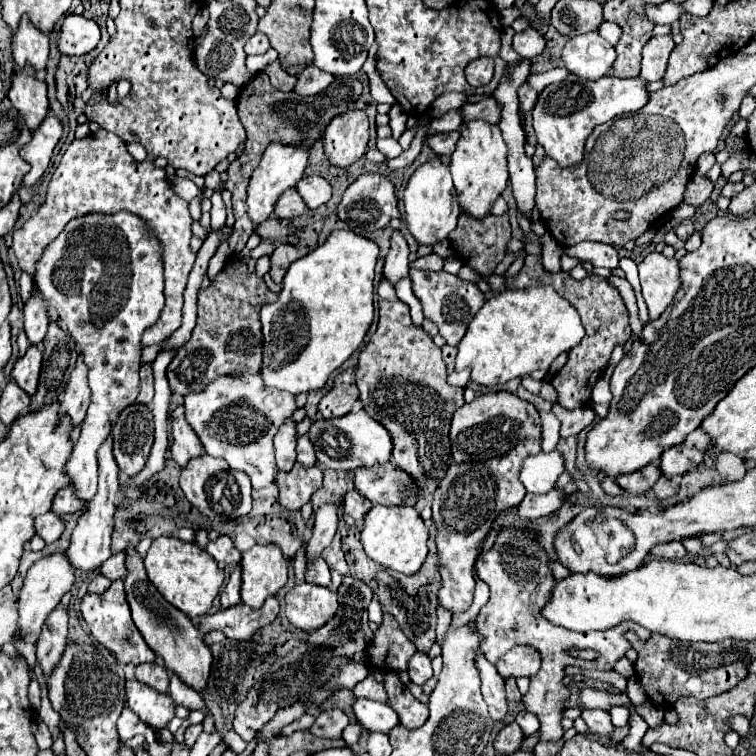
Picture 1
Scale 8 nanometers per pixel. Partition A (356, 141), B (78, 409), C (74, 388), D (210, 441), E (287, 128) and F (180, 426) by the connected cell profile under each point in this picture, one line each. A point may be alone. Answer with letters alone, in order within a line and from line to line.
A
B C
D
E
F

